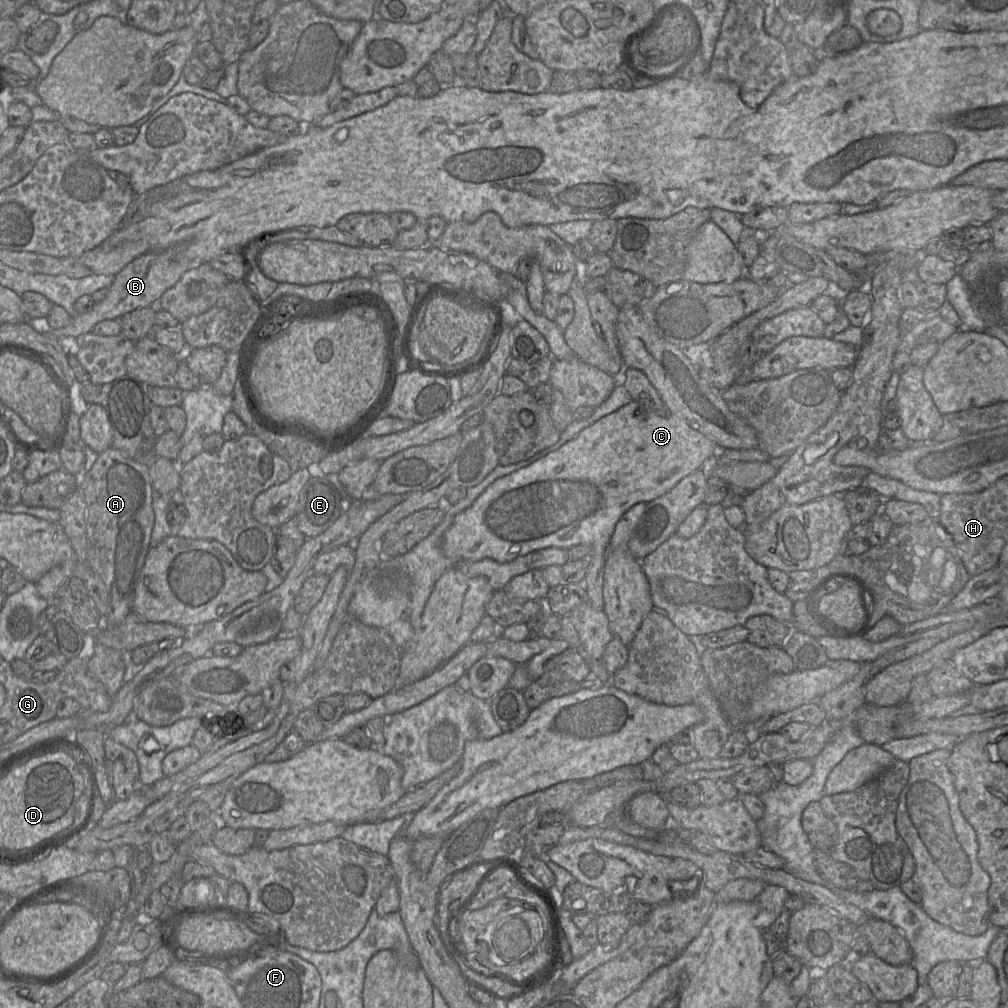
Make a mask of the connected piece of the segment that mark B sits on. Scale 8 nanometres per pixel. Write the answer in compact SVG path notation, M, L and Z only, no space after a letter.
M180 245L165 251L147 251L129 262L114 276L102 301L94 304L89 311L71 318L67 326L48 331L56 338L77 337L89 333L101 321L117 320L136 309L156 305L161 295L174 286L188 269L191 269L189 260L185 257L185 249Z

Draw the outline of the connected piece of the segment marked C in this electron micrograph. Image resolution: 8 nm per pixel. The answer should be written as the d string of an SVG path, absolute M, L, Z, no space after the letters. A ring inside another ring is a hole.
M632 401L617 411L602 417L591 426L583 429L576 437L563 444L556 451L549 453L529 466L521 468L494 481L471 504L470 507L455 515L452 524L443 535L441 543L441 550L443 554L447 558L456 561L479 561L489 558L499 563L508 563L517 559L518 557L522 557L529 553L549 547L569 549L579 544L590 545L592 547L592 553L588 558L588 571L583 581L583 585L587 593L587 602L594 609L603 609L603 582L607 552L609 551L610 540L619 519L635 504L649 503L652 500L666 494L679 481L689 474L700 470L701 468L708 468L716 457L716 450L718 447L713 441L700 433L698 430L695 430L679 416L671 414L669 411L664 414L657 410L657 408L652 409L650 405L651 403L651 401L648 401L647 403L640 404L638 401Z

